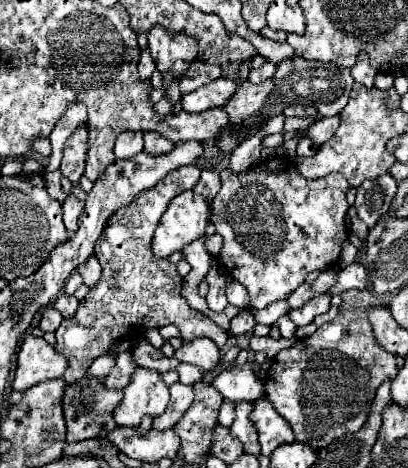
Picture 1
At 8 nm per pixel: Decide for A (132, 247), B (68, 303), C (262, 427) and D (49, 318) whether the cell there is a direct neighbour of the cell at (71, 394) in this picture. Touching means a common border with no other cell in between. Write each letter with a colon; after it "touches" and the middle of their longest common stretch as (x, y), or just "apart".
A: touches (77, 381)
B: apart
C: apart
D: apart

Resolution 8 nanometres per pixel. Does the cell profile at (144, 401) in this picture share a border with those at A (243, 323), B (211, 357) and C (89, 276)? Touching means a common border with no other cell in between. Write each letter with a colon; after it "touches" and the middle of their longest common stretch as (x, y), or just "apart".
A: apart
B: apart
C: apart

